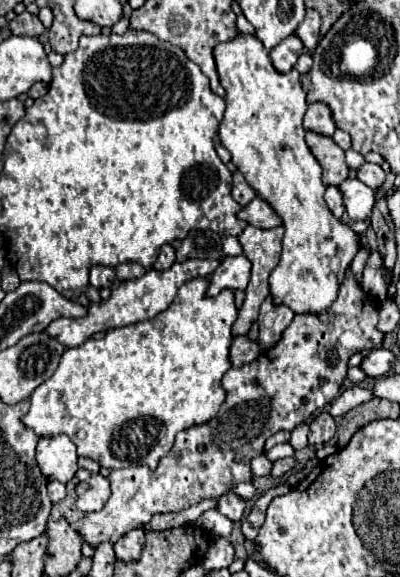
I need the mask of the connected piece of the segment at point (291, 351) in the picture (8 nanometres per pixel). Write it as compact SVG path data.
M348 268L338 298L328 312L320 316L306 312L296 314L282 338L270 350L262 352L250 364L230 368L222 386L226 400L222 404L222 420L216 418L210 426L196 426L180 432L172 452L162 458L162 464L152 472L148 466L124 468L110 472L112 496L100 512L86 514L80 520L78 532L92 546L100 542L116 542L128 530L146 524L156 514L180 512L202 498L214 498L228 492L234 482L250 482L250 460L262 454L266 438L280 430L294 430L314 412L314 396L320 390L326 400L334 400L348 372L348 360L356 352L382 348L384 334L378 330L378 310L374 298L368 296Z

